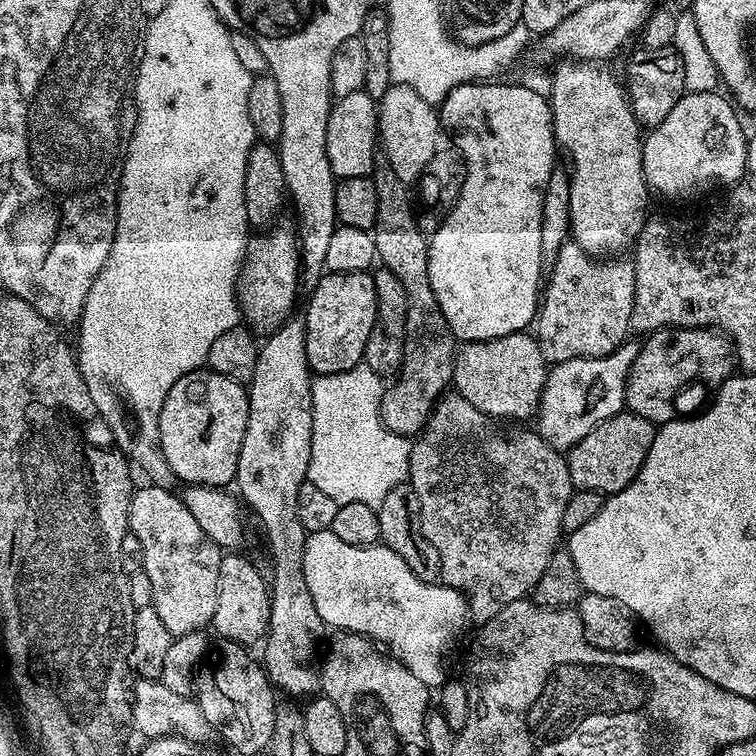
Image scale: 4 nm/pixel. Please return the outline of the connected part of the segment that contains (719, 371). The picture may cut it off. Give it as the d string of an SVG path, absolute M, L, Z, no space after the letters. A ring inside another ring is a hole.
M662 328L640 344L640 352L628 371L624 391L627 411L642 414L654 425L670 422L677 415L676 395L691 380L709 380L719 386L733 375L737 367L732 341L719 330L712 328Z

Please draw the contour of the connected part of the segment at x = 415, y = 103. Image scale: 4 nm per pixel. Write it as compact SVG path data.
M389 83L387 87L384 97L381 95L378 100L378 144L390 170L394 170L404 184L412 186L419 180L422 170L426 170L426 162L430 162L441 147L440 118L433 104L422 102L410 86Z

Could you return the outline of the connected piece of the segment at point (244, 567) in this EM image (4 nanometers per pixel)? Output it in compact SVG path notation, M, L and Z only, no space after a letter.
M224 554L220 557L218 566L218 603L214 606L214 618L211 627L216 628L216 636L222 640L229 640L235 644L245 646L259 645L265 639L268 623L270 622L270 584L264 576L240 554Z

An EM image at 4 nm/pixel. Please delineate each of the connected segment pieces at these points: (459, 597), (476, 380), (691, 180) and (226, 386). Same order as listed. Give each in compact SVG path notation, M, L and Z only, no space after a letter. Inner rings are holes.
M331 528L305 535L302 570L306 574L310 598L314 598L314 607L329 629L367 636L430 690L439 689L449 679L450 673L444 669L444 655L463 630L464 620L469 619L468 601L458 590L448 588L443 582L418 578L418 574L382 542L350 546L350 542L342 542Z
M527 331L502 338L469 340L459 345L453 359L452 384L470 406L489 418L531 421L539 409L549 367L535 335Z
M685 92L662 122L643 137L642 166L649 189L660 196L688 196L703 184L735 185L746 176L748 136L740 129L737 109L727 95L716 92Z
M197 370L178 378L166 394L160 411L160 454L163 463L184 480L185 485L201 484L211 488L224 488L236 479L238 454L242 450L242 438L246 438L248 425L248 390L247 387L222 374L211 370Z

